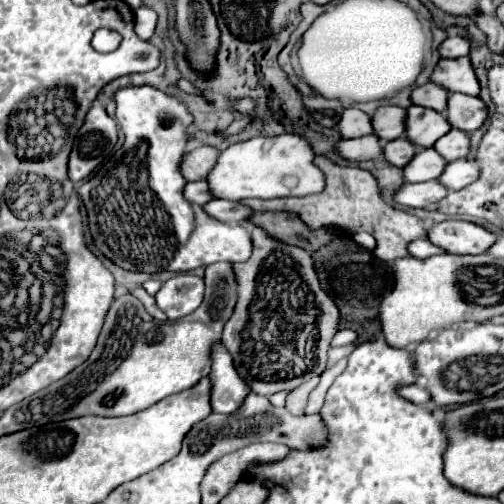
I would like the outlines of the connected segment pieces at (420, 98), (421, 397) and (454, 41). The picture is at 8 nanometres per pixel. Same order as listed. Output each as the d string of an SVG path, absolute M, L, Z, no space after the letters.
M426 83L422 87L416 87L410 93L410 101L412 101L412 105L420 105L426 109L434 109L438 113L444 113L446 95L448 95L446 89L440 89L438 85L432 85L432 83Z
M410 383L410 385L400 385L398 387L398 395L404 397L406 401L412 401L412 403L426 403L430 401L430 395L428 391L424 389L422 383Z
M448 37L438 45L438 53L442 59L458 59L468 55L468 51L470 51L470 43L464 37Z

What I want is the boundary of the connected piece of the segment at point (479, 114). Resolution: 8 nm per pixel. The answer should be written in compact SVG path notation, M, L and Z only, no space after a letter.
M450 93L448 95L446 119L448 119L450 127L472 133L478 127L482 127L486 115L488 115L488 111L478 97L468 97L462 93Z

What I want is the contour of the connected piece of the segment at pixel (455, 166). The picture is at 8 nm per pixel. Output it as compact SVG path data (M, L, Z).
M458 159L458 161L452 161L444 167L442 175L436 179L440 185L444 185L448 191L458 191L458 189L464 189L466 185L470 185L472 181L476 181L476 175L478 175L478 167L474 161L468 161L468 159Z

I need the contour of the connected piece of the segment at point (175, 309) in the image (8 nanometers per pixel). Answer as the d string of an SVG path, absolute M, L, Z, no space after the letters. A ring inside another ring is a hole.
M176 275L168 279L156 293L158 307L168 315L168 319L180 319L198 309L204 297L204 281L196 275Z

